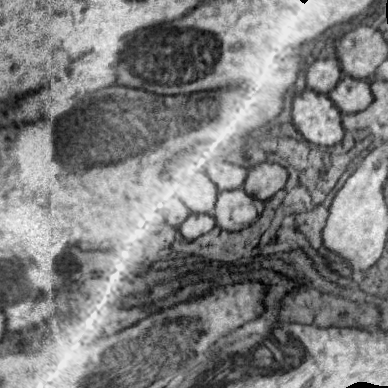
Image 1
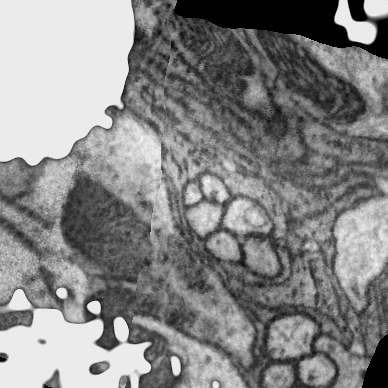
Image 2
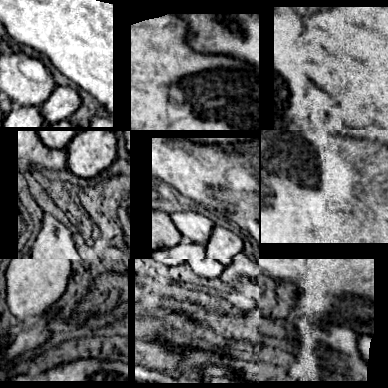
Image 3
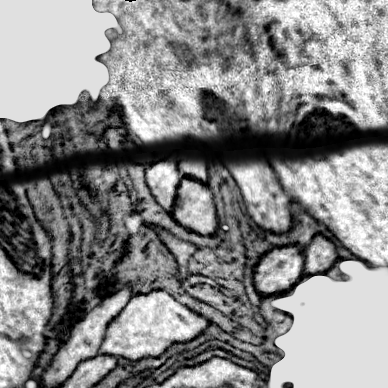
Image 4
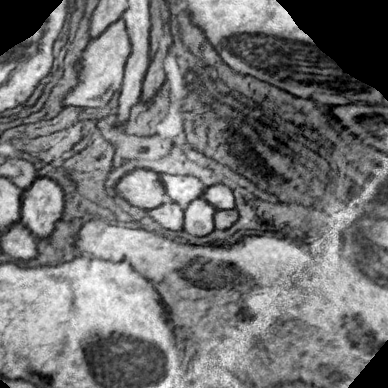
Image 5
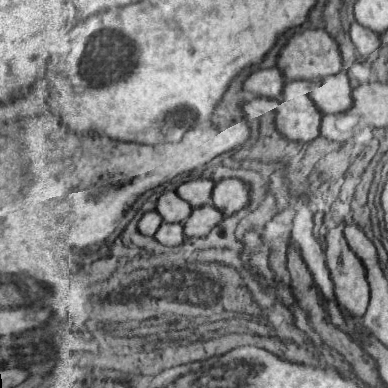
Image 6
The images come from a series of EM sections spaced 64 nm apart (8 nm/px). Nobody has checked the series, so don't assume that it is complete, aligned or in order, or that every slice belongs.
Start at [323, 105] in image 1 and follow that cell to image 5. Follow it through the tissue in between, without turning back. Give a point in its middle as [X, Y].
[44, 204]

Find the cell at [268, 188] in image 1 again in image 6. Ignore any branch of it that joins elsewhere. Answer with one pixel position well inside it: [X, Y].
[230, 196]

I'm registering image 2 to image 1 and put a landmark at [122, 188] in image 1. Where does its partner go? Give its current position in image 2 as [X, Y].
[143, 187]

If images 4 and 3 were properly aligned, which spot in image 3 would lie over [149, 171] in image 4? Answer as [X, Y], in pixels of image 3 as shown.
[189, 260]

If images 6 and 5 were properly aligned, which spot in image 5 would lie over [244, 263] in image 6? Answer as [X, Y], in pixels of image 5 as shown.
[184, 132]

